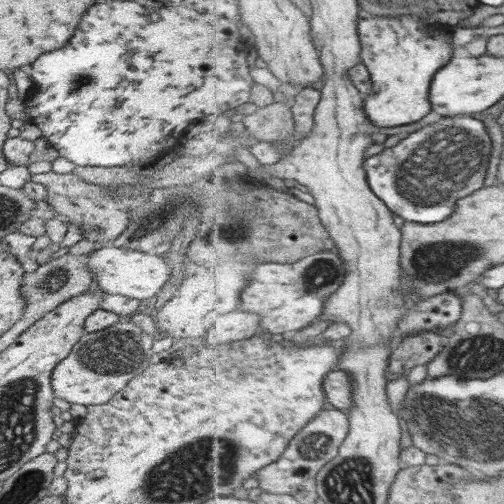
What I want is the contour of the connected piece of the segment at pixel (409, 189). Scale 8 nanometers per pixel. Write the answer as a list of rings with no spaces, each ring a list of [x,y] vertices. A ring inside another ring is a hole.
[[[449,116],[429,128],[423,128],[423,130],[411,134],[409,138],[401,139],[394,147],[368,158],[365,169],[373,192],[383,199],[383,202],[394,214],[412,223],[442,223],[454,214],[453,210],[457,206],[455,202],[473,195],[475,191],[483,188],[491,148],[493,148],[491,138],[481,120],[475,120],[469,116],[455,116],[455,118]]]

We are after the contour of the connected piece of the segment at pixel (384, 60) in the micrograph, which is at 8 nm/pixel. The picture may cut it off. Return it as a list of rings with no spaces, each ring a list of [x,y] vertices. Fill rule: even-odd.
[[[371,15],[358,21],[362,60],[368,66],[373,92],[365,96],[365,111],[379,128],[397,130],[403,124],[423,120],[431,112],[429,88],[441,68],[453,58],[455,47],[444,29],[419,21],[421,15],[401,17]]]

